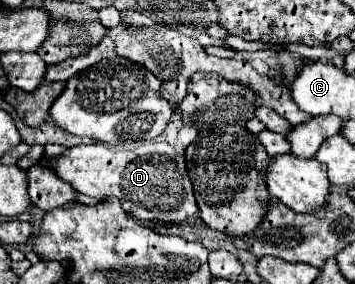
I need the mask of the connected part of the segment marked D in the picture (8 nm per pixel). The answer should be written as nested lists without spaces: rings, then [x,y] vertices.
[[[167,142],[143,144],[135,150],[111,150],[105,144],[73,146],[51,162],[41,158],[39,164],[49,166],[59,178],[67,180],[67,184],[81,194],[97,200],[107,196],[119,198],[123,210],[139,220],[183,222],[199,212],[185,168],[185,156]]]

